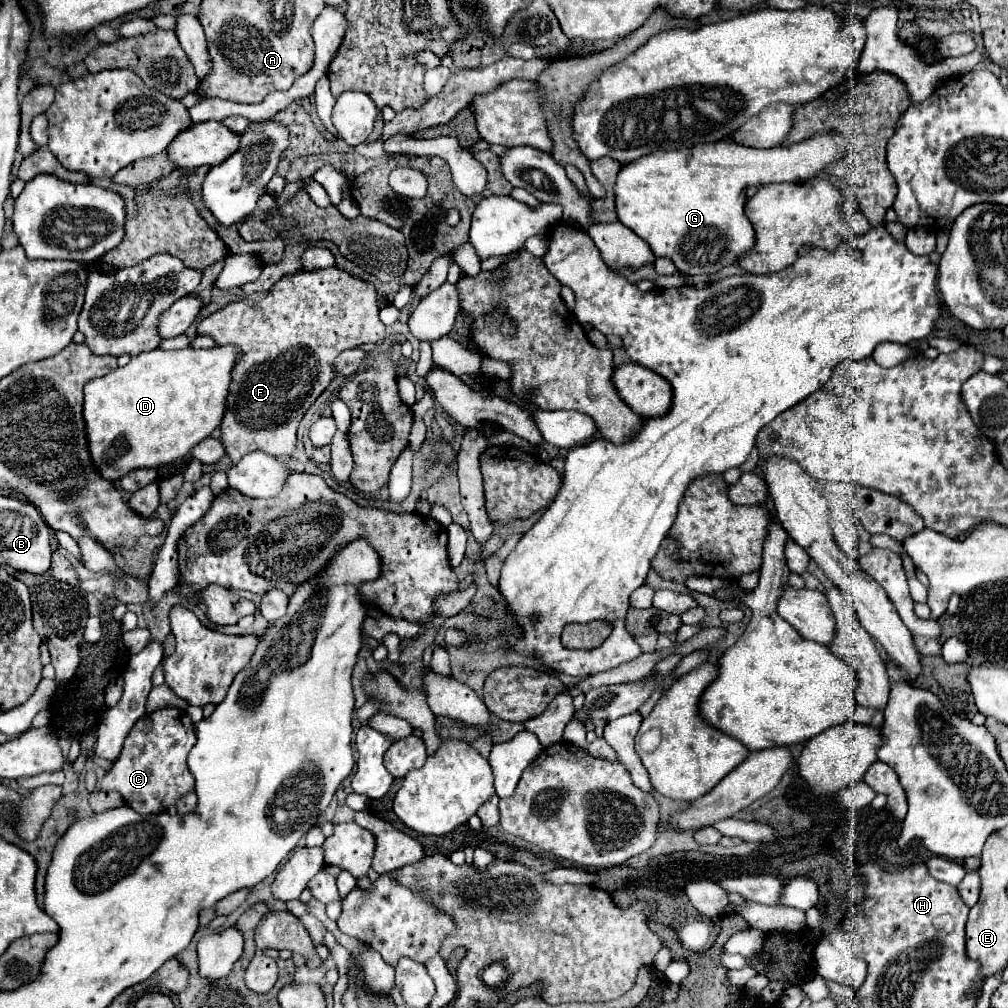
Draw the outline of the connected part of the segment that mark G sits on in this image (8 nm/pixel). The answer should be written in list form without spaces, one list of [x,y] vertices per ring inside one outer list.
[[[817,133],[795,145],[781,145],[773,149],[743,147],[733,141],[715,141],[707,145],[693,145],[691,149],[655,149],[621,167],[615,183],[615,211],[619,221],[635,235],[649,243],[657,257],[669,257],[679,273],[705,275],[715,273],[743,255],[753,245],[753,227],[745,217],[745,189],[751,185],[767,183],[799,183],[811,177],[819,177],[821,171],[835,161],[847,157],[851,143],[843,133]]]

